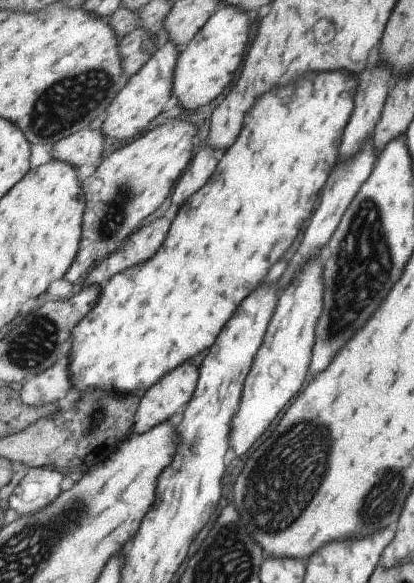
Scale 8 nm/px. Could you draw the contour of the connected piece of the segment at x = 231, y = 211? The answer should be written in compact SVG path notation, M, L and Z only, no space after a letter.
M348 71L308 73L306 77L296 79L294 83L296 85L284 85L284 87L266 91L264 95L256 97L254 105L248 109L248 115L244 115L238 139L220 157L220 161L216 163L210 179L196 193L192 193L190 199L184 199L184 203L180 203L180 207L178 207L178 211L176 211L176 215L170 223L168 235L166 235L164 243L160 245L160 249L150 259L146 259L146 261L142 261L142 263L138 263L130 269L124 269L118 275L114 274L104 283L95 305L84 317L84 323L80 323L80 327L76 327L76 335L71 335L69 351L66 355L69 359L67 365L69 380L71 381L71 387L77 388L77 399L88 390L104 390L106 393L114 392L115 394L128 393L128 395L141 397L146 388L154 383L158 377L162 377L166 371L174 369L178 363L194 357L196 353L200 353L202 349L208 349L214 343L218 331L228 321L228 317L234 313L238 303L264 279L270 265L274 261L278 261L284 255L284 251L292 245L294 237L298 235L300 225L310 217L310 213L316 205L316 199L318 199L318 191L322 189L324 181L328 179L328 173L338 159L340 135L342 135L342 131L348 123L348 117L350 117L350 111L352 111L352 99L350 97L354 95L354 89L356 89L356 81Z

